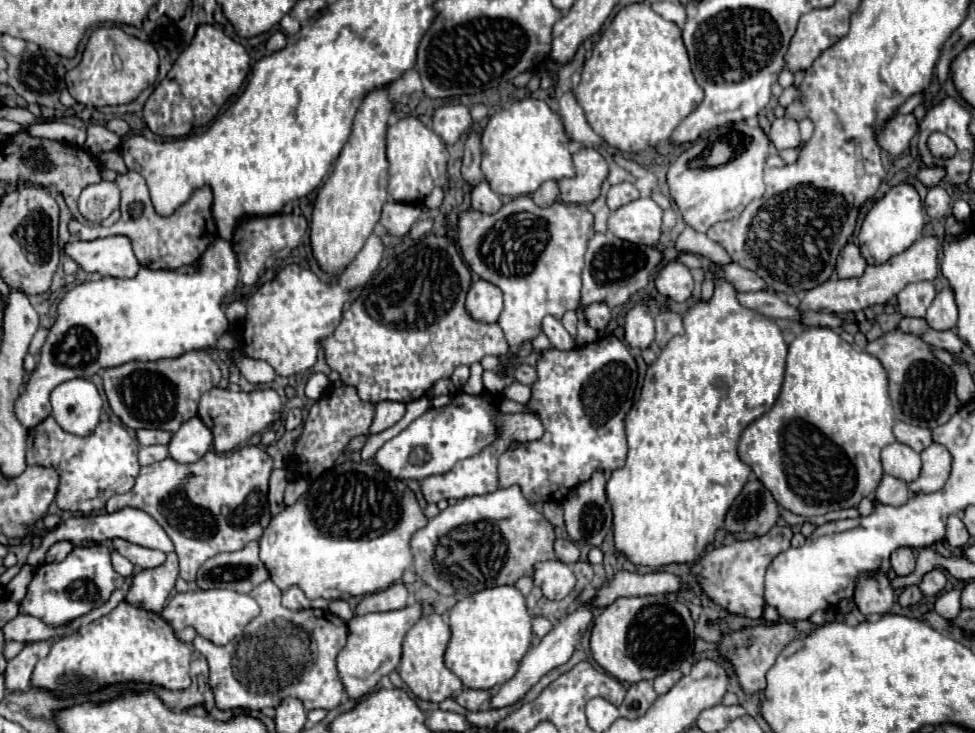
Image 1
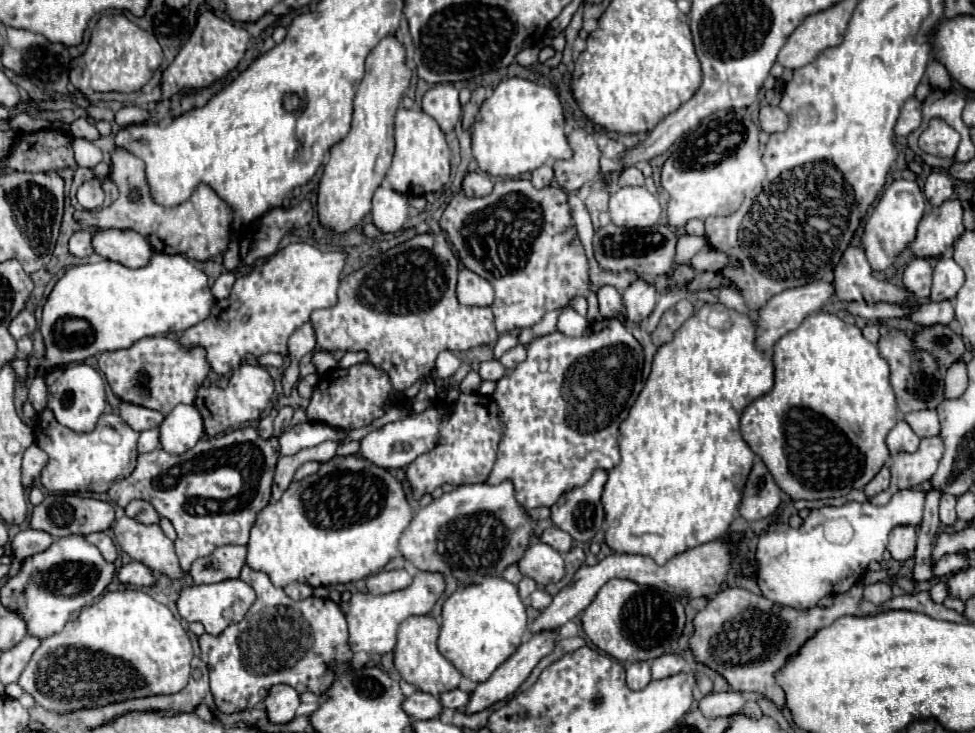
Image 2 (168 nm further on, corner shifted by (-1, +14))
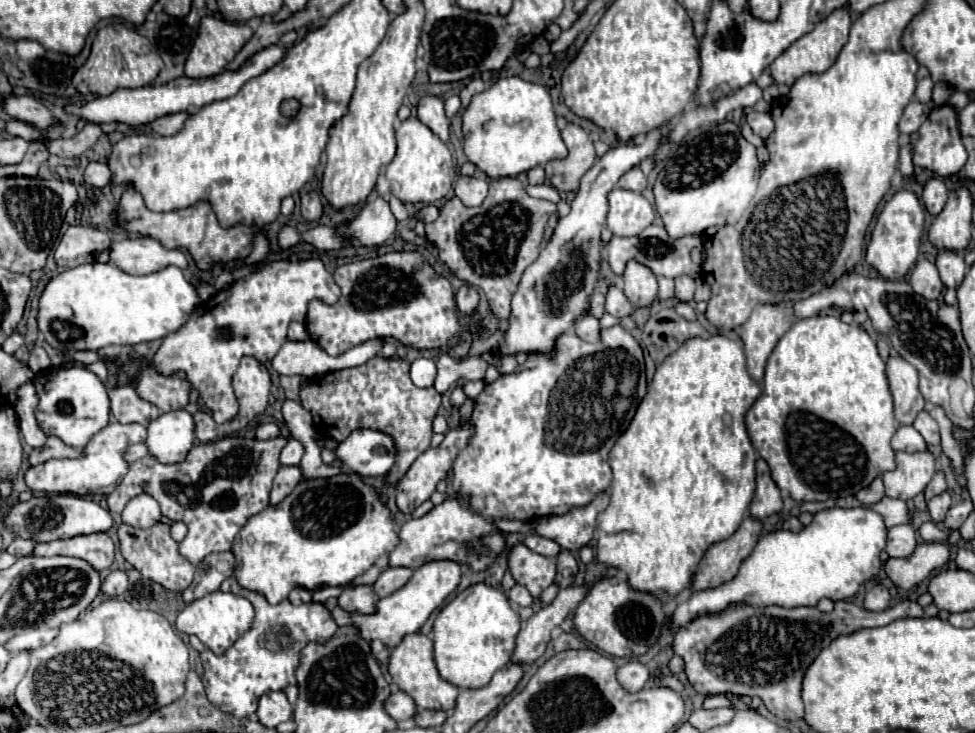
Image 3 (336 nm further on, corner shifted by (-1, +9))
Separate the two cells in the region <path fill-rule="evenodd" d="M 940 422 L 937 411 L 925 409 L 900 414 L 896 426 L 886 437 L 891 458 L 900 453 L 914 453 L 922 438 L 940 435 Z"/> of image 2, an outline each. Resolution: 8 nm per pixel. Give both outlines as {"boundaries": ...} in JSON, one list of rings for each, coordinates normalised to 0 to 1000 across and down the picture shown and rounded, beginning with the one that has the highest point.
{"boundaries":[[[[949,558],[923,565],[923,572],[930,576],[935,588],[945,599],[964,593],[965,581],[959,559]]],[[[922,572],[919,581],[913,587],[909,596],[909,607],[914,625],[923,618],[939,617],[944,603],[945,598],[925,572]]]]}

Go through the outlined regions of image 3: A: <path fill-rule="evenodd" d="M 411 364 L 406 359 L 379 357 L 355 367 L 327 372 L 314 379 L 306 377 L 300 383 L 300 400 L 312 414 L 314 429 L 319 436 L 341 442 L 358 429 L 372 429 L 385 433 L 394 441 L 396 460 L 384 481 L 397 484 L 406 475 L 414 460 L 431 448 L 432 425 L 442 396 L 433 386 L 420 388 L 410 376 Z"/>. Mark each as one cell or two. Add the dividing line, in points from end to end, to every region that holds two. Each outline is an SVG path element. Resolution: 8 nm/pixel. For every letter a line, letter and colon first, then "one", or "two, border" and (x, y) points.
A: one

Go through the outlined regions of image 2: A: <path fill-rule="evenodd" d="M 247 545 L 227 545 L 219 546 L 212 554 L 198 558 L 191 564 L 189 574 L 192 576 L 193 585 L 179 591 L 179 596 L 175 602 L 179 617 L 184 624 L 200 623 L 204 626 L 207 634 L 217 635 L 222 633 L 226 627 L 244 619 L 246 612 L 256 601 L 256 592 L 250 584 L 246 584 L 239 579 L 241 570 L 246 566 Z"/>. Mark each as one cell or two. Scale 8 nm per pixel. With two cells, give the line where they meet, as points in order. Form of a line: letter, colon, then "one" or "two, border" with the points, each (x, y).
A: two, border (238, 579), (227, 578), (211, 583), (193, 584)

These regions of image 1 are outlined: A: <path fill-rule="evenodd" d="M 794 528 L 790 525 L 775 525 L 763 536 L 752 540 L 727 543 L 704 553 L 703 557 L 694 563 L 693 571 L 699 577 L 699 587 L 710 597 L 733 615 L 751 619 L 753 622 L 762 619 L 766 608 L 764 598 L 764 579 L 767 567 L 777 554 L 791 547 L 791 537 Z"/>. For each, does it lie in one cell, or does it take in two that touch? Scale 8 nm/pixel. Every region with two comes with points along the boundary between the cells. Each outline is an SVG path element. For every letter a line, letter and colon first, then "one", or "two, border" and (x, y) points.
A: one

